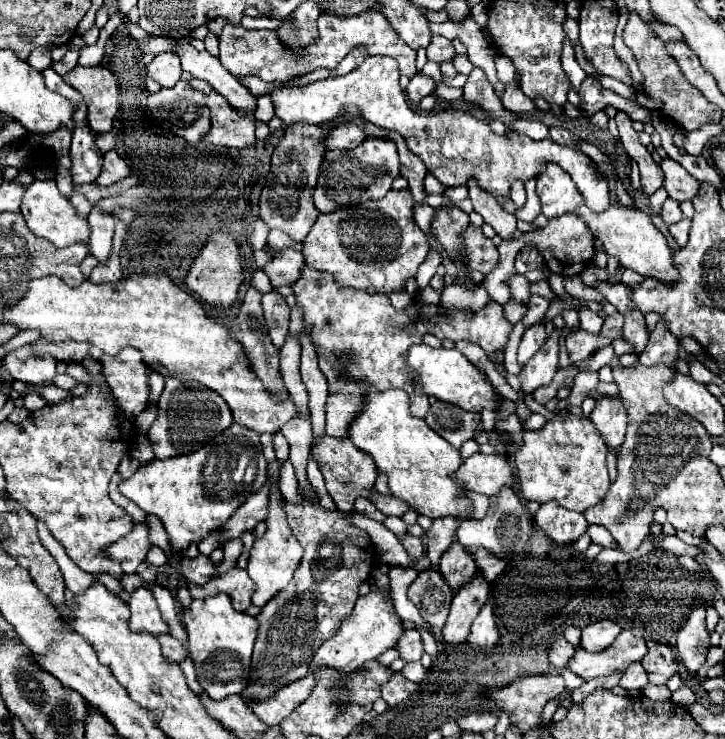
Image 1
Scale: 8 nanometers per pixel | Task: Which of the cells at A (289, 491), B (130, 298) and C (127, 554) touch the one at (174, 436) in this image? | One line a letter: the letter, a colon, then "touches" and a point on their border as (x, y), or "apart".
A: apart
B: touches (207, 388)
C: apart

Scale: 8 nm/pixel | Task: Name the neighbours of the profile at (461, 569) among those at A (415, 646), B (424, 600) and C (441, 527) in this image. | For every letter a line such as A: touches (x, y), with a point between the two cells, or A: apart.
A: apart
B: touches (444, 579)
C: touches (443, 553)

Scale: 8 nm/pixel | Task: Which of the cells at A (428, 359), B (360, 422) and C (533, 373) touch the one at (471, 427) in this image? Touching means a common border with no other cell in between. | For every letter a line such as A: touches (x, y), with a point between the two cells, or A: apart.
A: touches (458, 406)
B: touches (438, 434)
C: apart

